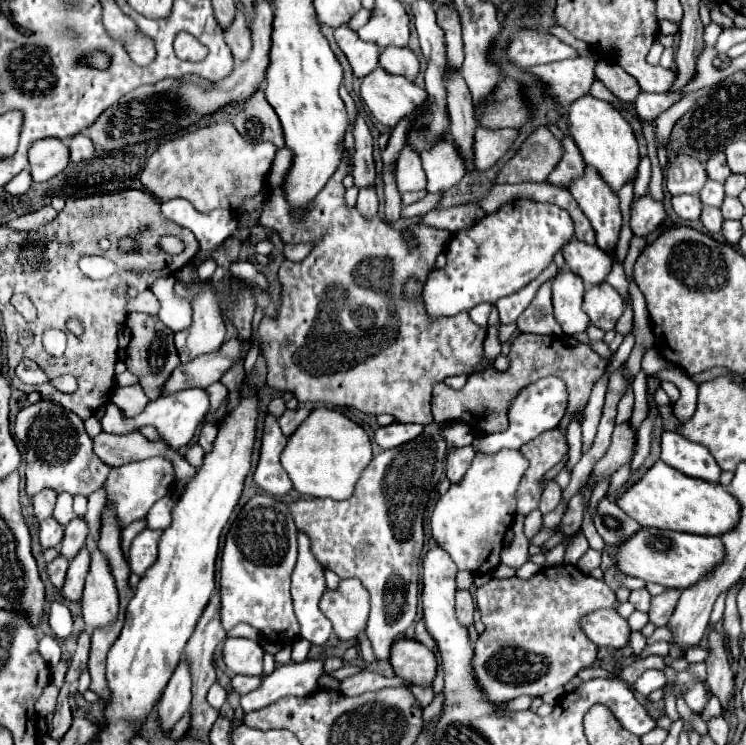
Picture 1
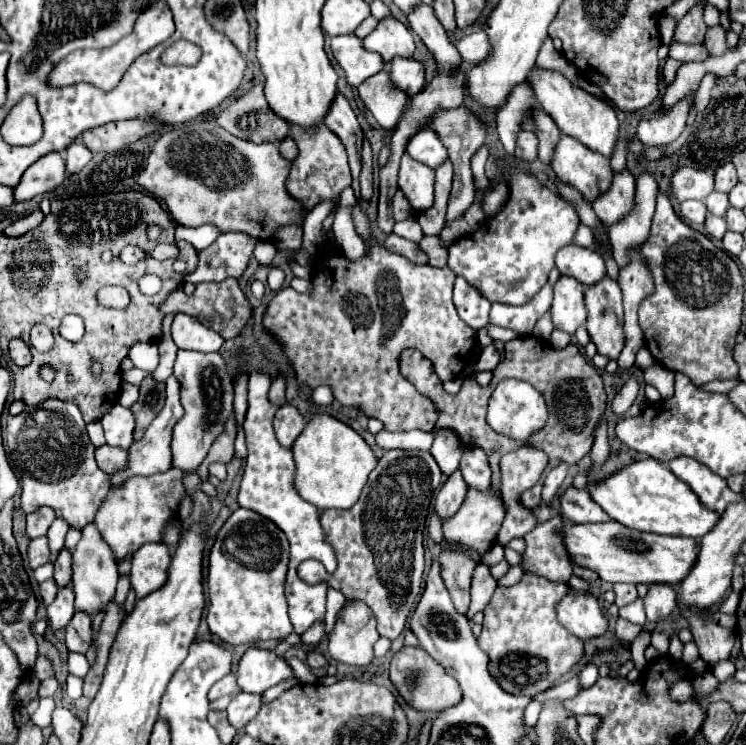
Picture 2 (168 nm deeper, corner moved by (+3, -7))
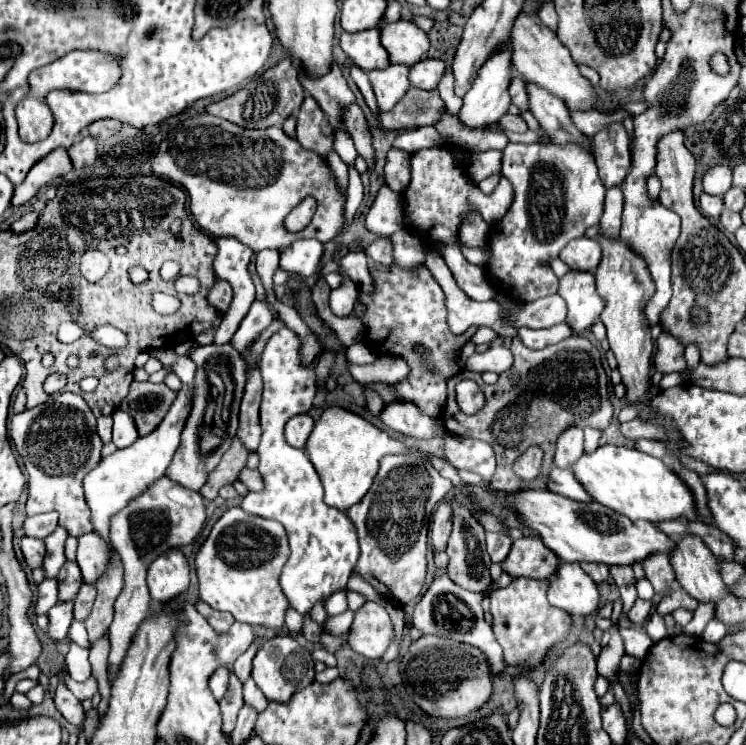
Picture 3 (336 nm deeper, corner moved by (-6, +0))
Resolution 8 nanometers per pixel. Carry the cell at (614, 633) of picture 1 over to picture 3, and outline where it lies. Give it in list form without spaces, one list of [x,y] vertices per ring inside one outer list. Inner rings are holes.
[[[562,563],[558,573],[550,577],[548,601],[570,615],[586,617],[600,607],[598,585],[582,571],[580,565]]]

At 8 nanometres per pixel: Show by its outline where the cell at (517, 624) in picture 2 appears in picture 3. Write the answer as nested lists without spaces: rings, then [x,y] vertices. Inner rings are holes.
[[[516,577],[508,587],[496,589],[490,595],[492,631],[504,649],[504,661],[508,665],[528,671],[538,669],[542,667],[548,651],[566,641],[572,627],[572,617],[548,603],[548,585],[548,579]]]

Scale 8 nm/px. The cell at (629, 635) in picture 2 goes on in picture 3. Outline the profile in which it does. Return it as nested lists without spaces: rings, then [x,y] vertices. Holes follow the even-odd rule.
[[[636,599],[634,607],[630,609],[628,617],[632,623],[644,623],[652,613],[652,603],[650,601],[642,601],[642,599]]]

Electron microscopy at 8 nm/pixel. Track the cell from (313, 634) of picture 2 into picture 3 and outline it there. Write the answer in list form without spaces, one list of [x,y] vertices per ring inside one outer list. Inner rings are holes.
[[[346,589],[334,593],[332,597],[328,597],[328,599],[324,601],[324,609],[326,609],[328,617],[334,617],[334,615],[344,613],[344,611],[348,609],[348,607],[346,607]]]

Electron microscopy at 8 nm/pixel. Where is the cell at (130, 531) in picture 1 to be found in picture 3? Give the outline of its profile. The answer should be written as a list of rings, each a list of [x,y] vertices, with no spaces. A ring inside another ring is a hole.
[[[108,632],[98,641],[92,643],[89,648],[89,661],[92,667],[92,675],[98,682],[98,689],[101,694],[101,702],[98,705],[99,718],[108,710],[111,685],[108,682],[107,666],[110,652]]]

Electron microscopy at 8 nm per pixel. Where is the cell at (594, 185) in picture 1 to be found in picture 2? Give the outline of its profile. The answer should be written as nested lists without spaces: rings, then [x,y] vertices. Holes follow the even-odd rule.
[[[561,134],[551,160],[551,168],[561,182],[577,188],[587,202],[593,202],[611,184],[613,170],[609,158],[591,152],[579,140]]]

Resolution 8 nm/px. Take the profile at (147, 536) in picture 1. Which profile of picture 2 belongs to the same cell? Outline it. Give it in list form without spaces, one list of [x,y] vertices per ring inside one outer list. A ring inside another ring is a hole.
[[[145,544],[133,556],[131,568],[131,586],[137,594],[137,600],[155,592],[167,580],[167,568],[171,564],[171,554],[165,544]]]

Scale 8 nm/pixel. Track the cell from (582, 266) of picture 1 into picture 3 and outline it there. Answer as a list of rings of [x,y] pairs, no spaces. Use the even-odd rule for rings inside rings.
[[[580,237],[570,241],[562,251],[560,251],[560,259],[576,271],[590,271],[594,273],[602,261],[602,247],[596,239],[588,239],[588,237]]]

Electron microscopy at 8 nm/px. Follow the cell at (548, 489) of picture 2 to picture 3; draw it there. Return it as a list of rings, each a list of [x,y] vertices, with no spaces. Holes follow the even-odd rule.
[[[568,429],[558,441],[554,465],[560,469],[570,469],[582,453],[582,429]]]

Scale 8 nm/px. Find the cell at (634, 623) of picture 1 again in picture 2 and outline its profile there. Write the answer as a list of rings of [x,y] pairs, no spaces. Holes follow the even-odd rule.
[[[637,598],[633,604],[625,606],[625,608],[619,608],[619,616],[629,620],[629,622],[635,622],[635,624],[645,624],[645,610],[643,610],[643,600]]]

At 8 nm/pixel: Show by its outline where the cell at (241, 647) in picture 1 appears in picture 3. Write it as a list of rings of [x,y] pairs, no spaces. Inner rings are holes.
[[[274,637],[262,645],[262,649],[254,657],[254,669],[252,669],[252,679],[256,681],[258,689],[270,699],[270,701],[280,701],[286,703],[290,701],[290,695],[296,689],[302,689],[314,681],[314,661],[312,655],[294,639],[294,637]],[[288,661],[288,673],[284,673]]]

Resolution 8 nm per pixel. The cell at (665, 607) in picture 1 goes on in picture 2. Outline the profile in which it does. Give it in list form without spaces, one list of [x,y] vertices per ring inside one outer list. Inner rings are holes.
[[[651,584],[645,596],[645,612],[649,622],[667,618],[675,608],[675,590],[671,584]]]

